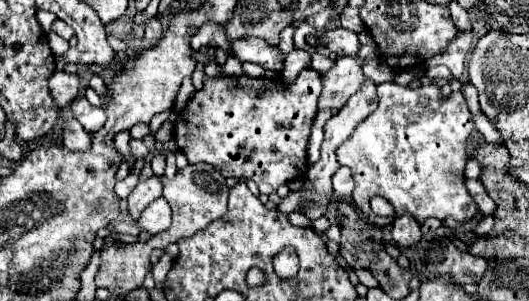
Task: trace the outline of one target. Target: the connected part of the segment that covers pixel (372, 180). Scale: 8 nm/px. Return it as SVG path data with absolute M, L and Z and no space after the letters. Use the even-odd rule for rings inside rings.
M393 81L377 85L377 93L379 107L337 149L339 165L353 171L355 207L377 227L391 225L405 213L413 215L419 223L429 217L443 221L449 215L459 223L467 223L479 211L465 191L465 163L469 159L465 143L473 137L475 123L463 93L451 93L449 99L443 99L437 85L411 89ZM373 195L385 197L393 205L395 215L375 215L369 207Z

